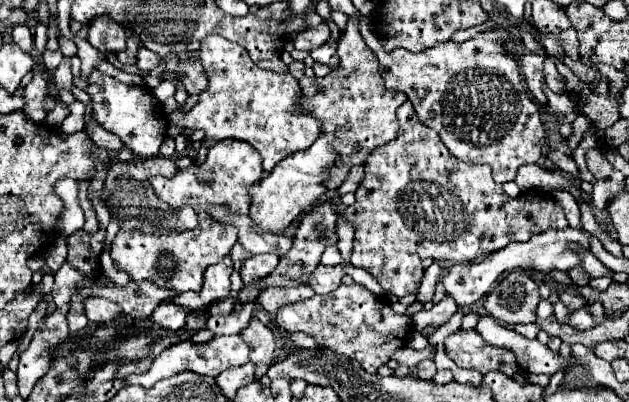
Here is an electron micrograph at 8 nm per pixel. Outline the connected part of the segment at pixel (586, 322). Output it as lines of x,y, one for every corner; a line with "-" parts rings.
581,308
581,310
575,310
571,312
571,318
569,318
569,324
577,330
591,330
595,328
595,316
587,310
587,308

